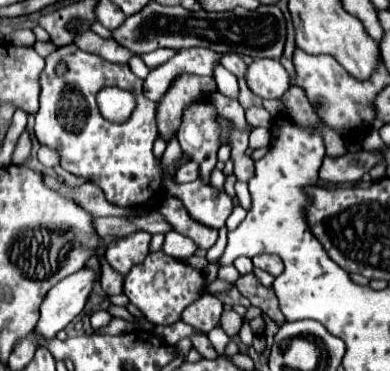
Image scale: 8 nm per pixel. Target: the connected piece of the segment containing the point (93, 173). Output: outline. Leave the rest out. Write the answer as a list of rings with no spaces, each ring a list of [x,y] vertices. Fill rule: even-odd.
[[[69,43],[69,45],[59,47],[57,51],[53,51],[49,57],[45,57],[45,69],[39,75],[39,85],[41,85],[41,95],[39,95],[41,109],[35,115],[35,137],[41,145],[47,145],[47,147],[59,151],[61,167],[65,171],[69,171],[75,177],[91,179],[95,185],[99,185],[103,189],[105,197],[119,207],[129,207],[129,205],[139,205],[139,203],[155,207],[161,203],[161,199],[163,199],[161,167],[159,167],[159,159],[155,159],[155,155],[153,155],[153,141],[159,137],[157,123],[155,123],[157,105],[153,101],[141,97],[143,81],[131,73],[129,65],[109,63],[107,59],[101,59],[99,55],[93,55],[93,53],[85,53],[77,45]],[[59,63],[65,63],[65,73],[61,73],[61,75],[57,73]],[[107,85],[117,85],[121,89],[135,93],[135,97],[137,97],[137,107],[123,125],[109,123],[99,115],[95,95],[99,89],[103,89]]]

